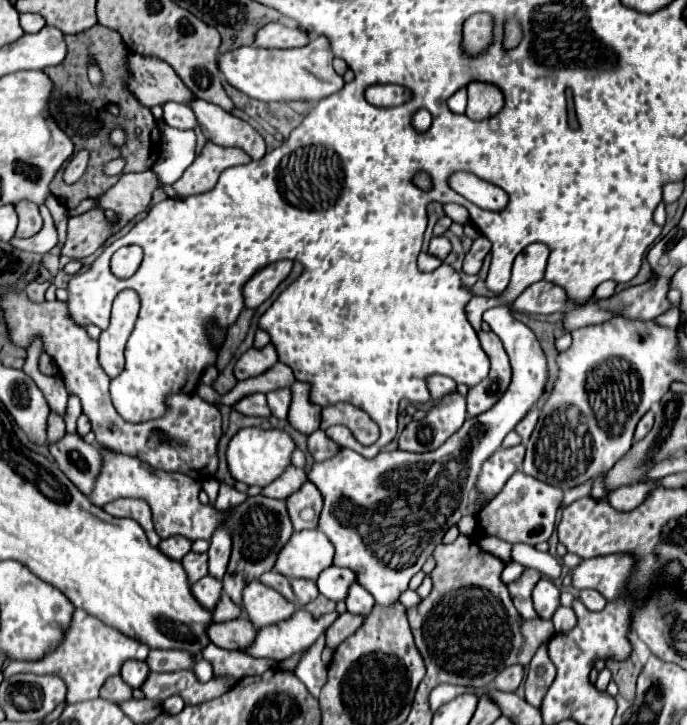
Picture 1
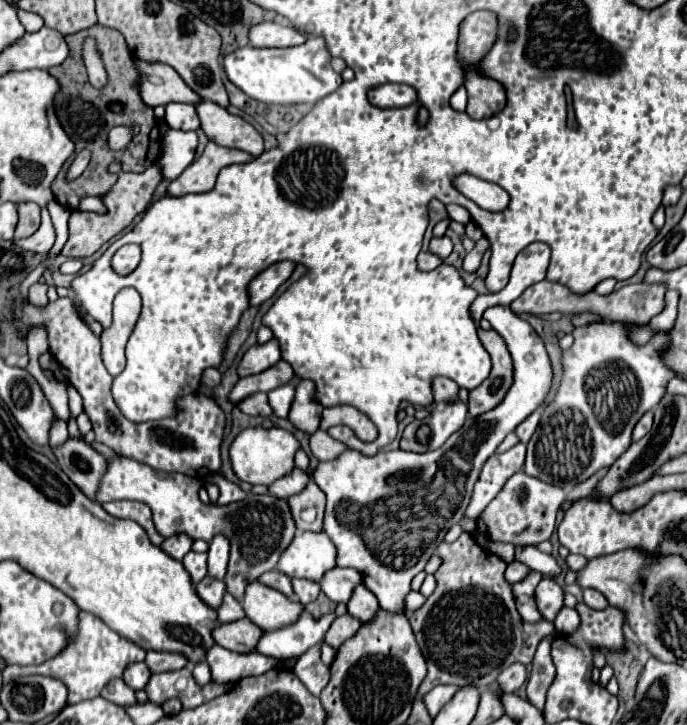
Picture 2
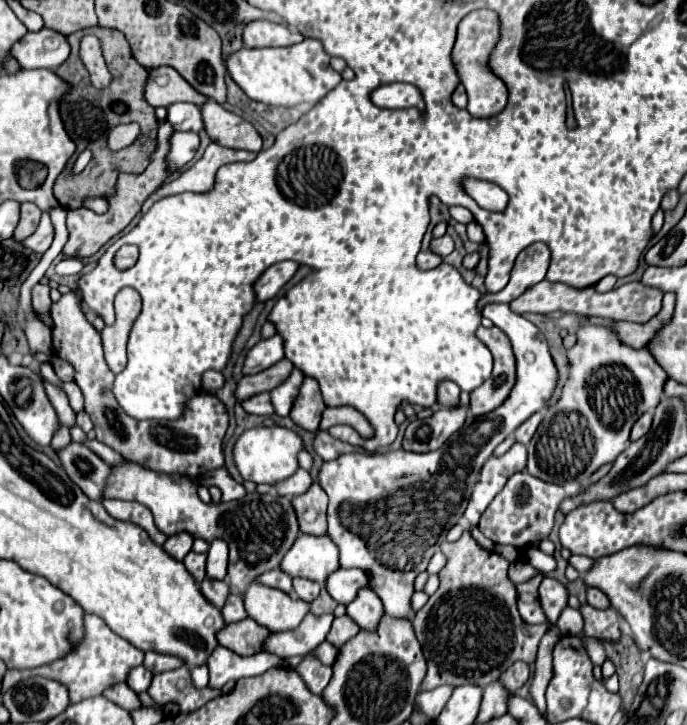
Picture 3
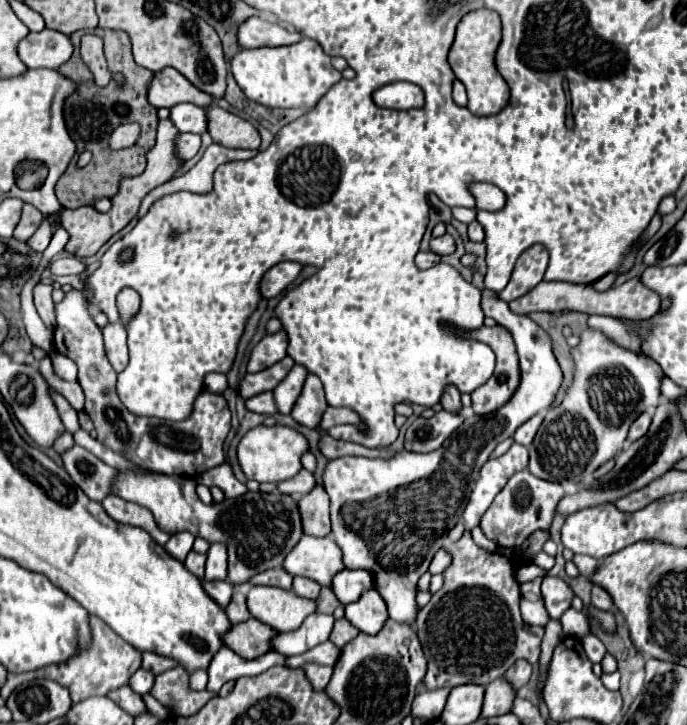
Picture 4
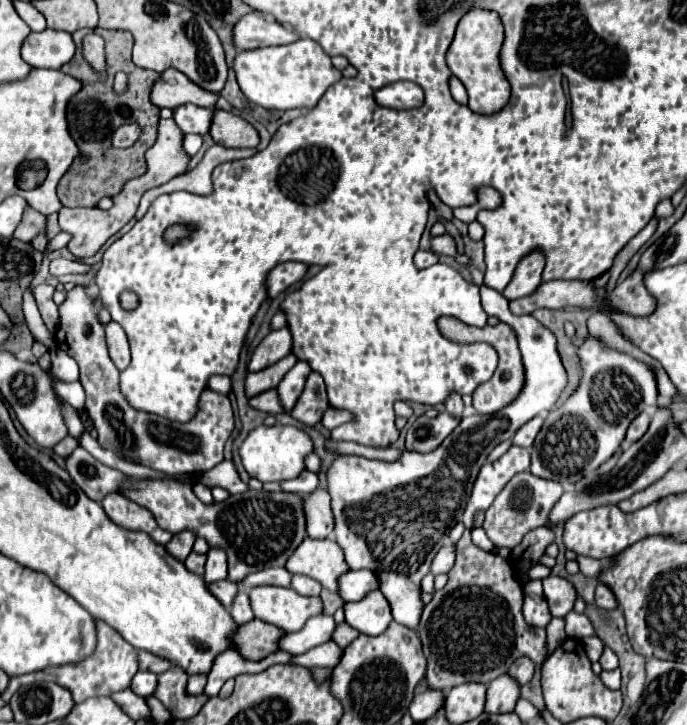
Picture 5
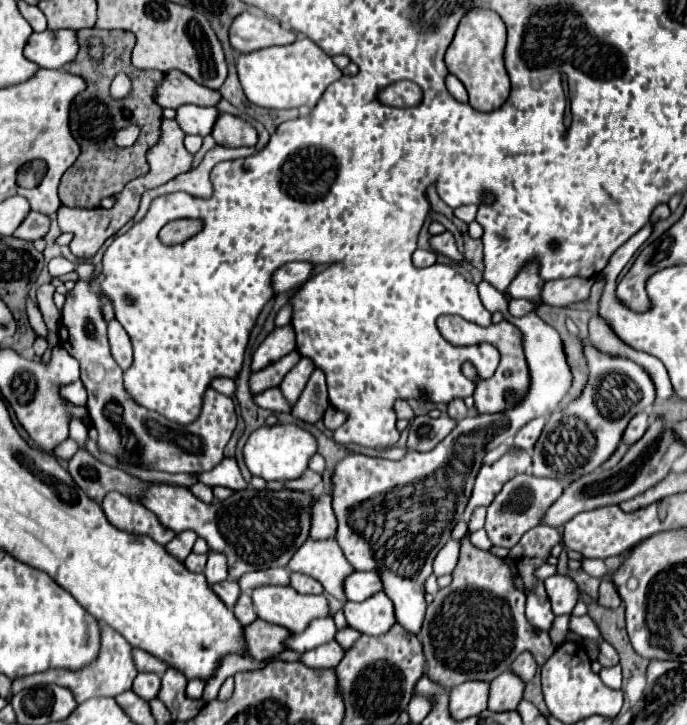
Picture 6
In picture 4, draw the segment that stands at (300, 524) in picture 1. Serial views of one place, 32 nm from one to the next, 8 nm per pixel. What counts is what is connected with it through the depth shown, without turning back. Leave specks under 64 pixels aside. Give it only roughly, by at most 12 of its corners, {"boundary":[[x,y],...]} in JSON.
{"boundary":[[316,484],[298,500],[302,530],[328,536],[328,494]]}

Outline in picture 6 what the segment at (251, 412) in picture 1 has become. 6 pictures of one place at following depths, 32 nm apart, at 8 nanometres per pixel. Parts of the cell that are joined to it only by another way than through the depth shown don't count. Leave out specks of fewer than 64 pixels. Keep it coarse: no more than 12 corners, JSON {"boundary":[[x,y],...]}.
{"boundary":[[278,388],[256,394],[254,404],[270,412],[290,412]]}

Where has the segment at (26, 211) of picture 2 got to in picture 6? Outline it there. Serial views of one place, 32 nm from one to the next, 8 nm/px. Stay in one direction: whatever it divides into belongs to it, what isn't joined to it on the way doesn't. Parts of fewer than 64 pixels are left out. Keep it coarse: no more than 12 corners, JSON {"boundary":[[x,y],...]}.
{"boundary":[[30,210],[14,236],[34,242],[50,228],[48,216]]}

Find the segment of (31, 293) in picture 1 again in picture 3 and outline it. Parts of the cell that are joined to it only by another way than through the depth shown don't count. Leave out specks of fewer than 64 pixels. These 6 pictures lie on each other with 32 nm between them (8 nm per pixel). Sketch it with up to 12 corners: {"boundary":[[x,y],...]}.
{"boundary":[[46,282],[32,288],[32,306],[40,316],[48,316],[52,304]]}

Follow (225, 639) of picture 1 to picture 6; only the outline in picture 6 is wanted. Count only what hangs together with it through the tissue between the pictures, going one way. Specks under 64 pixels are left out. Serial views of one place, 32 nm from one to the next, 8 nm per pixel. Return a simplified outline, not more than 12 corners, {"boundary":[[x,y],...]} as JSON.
{"boundary":[[264,620],[244,626],[246,656],[266,660],[284,650],[288,630]]}

